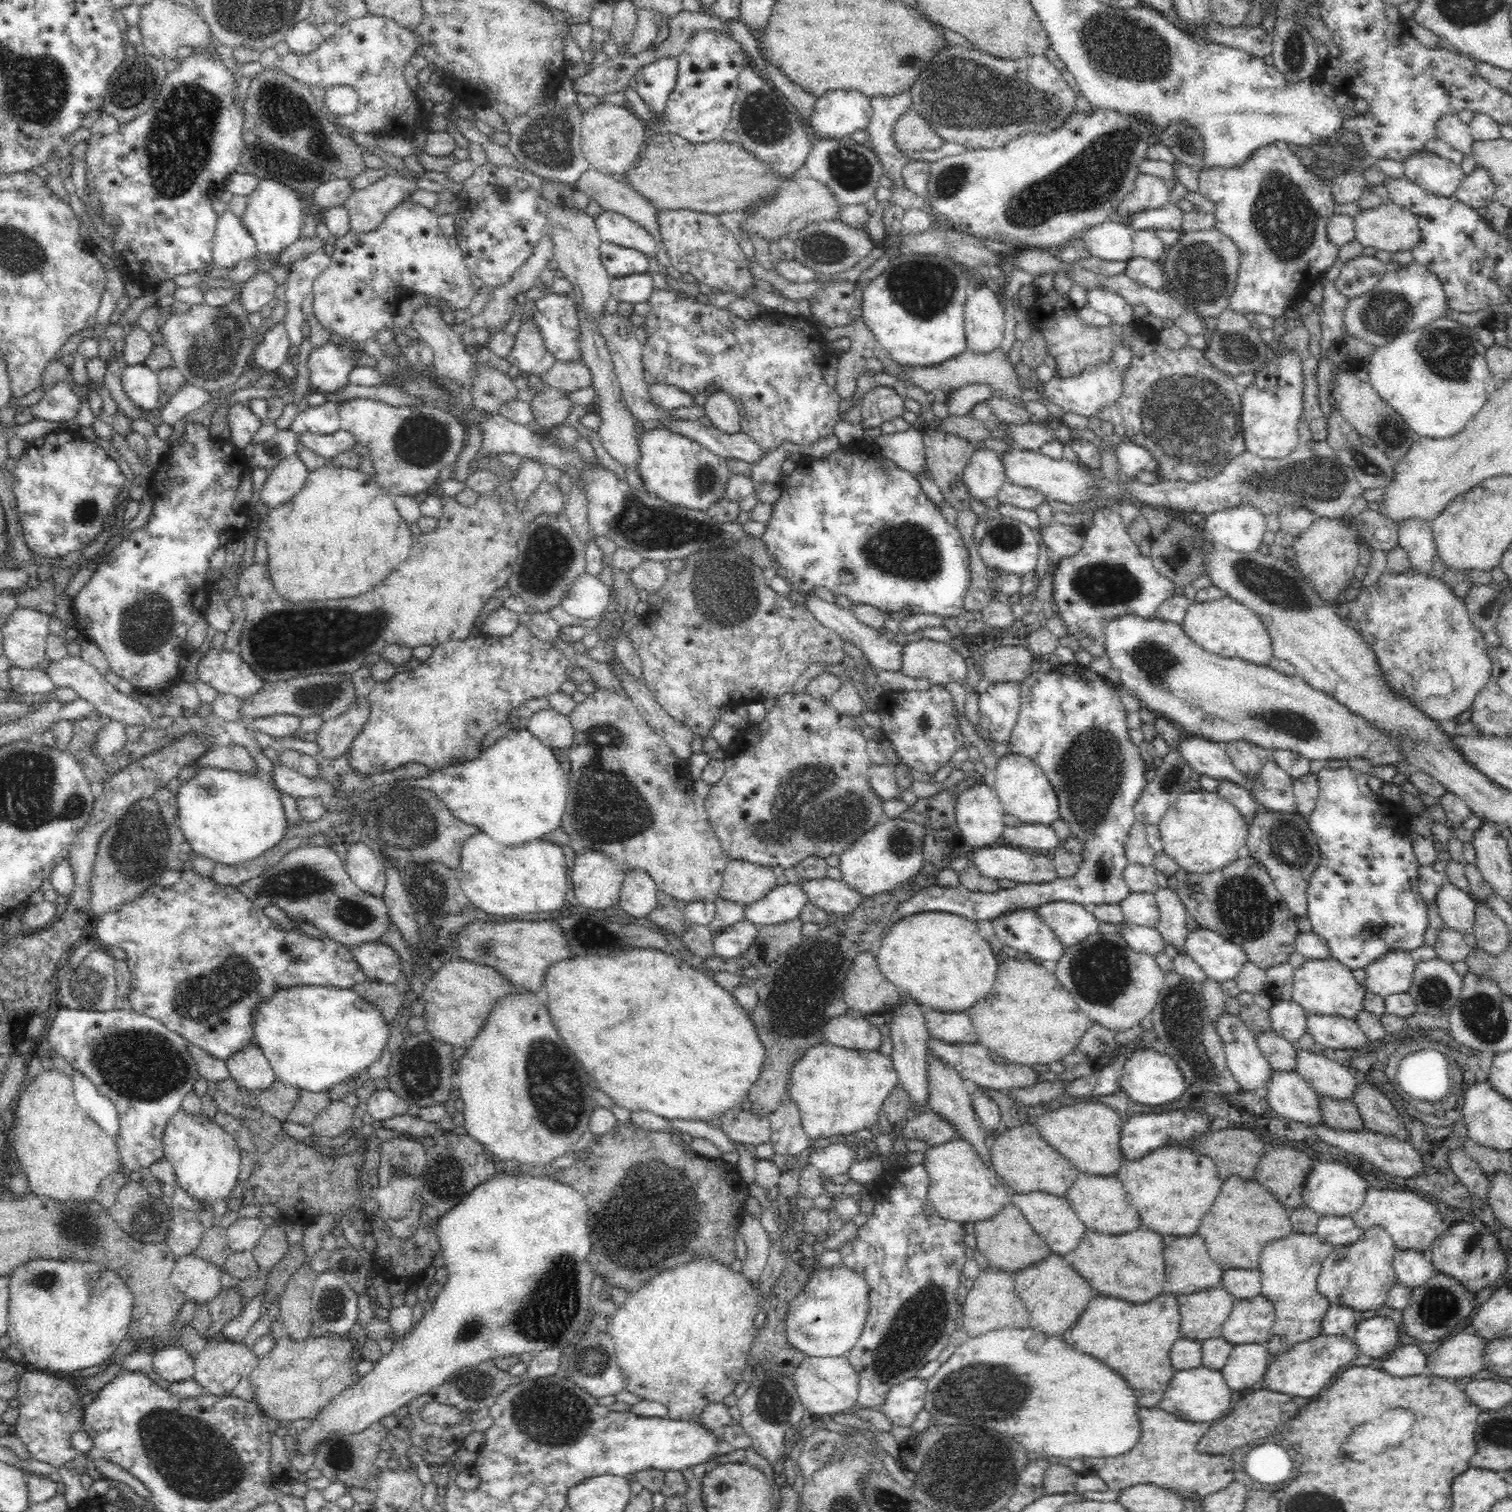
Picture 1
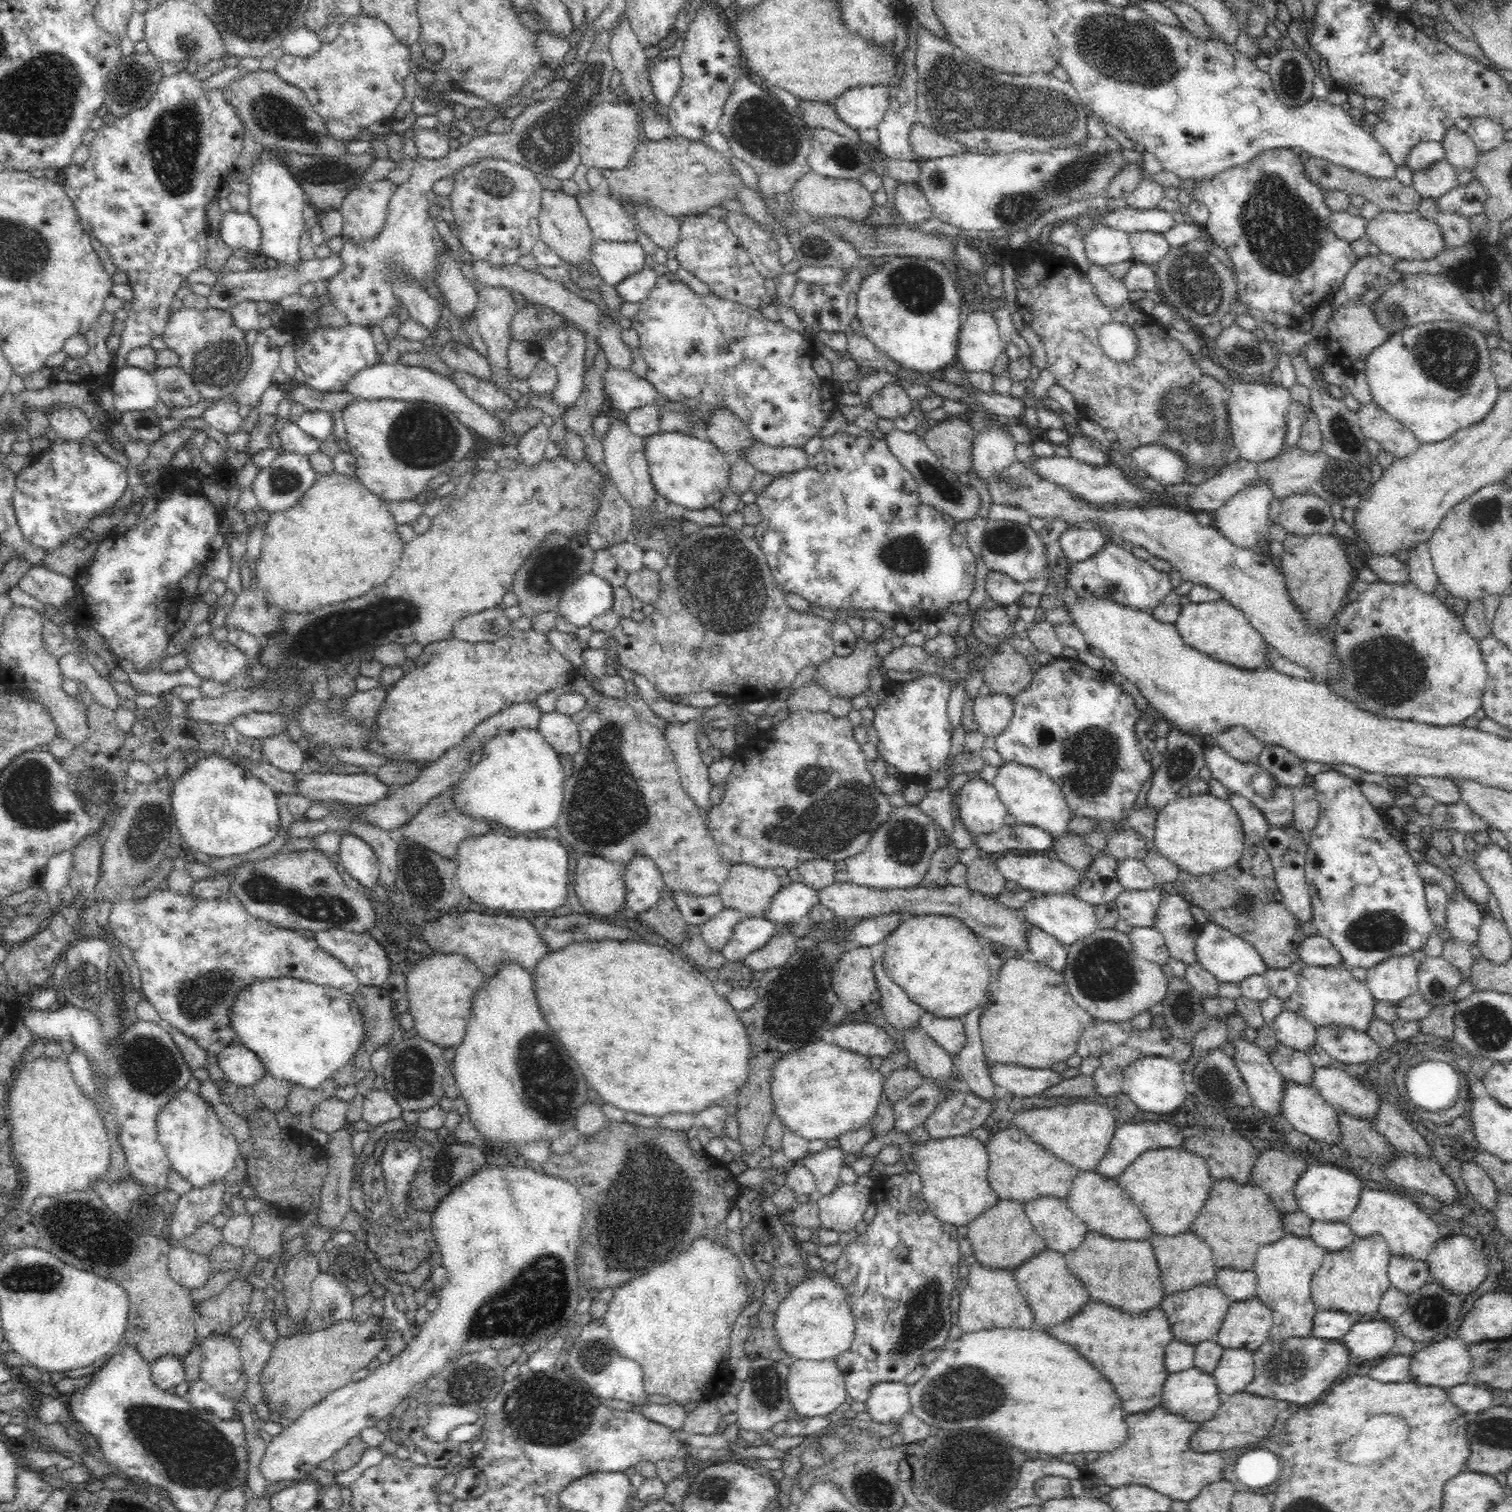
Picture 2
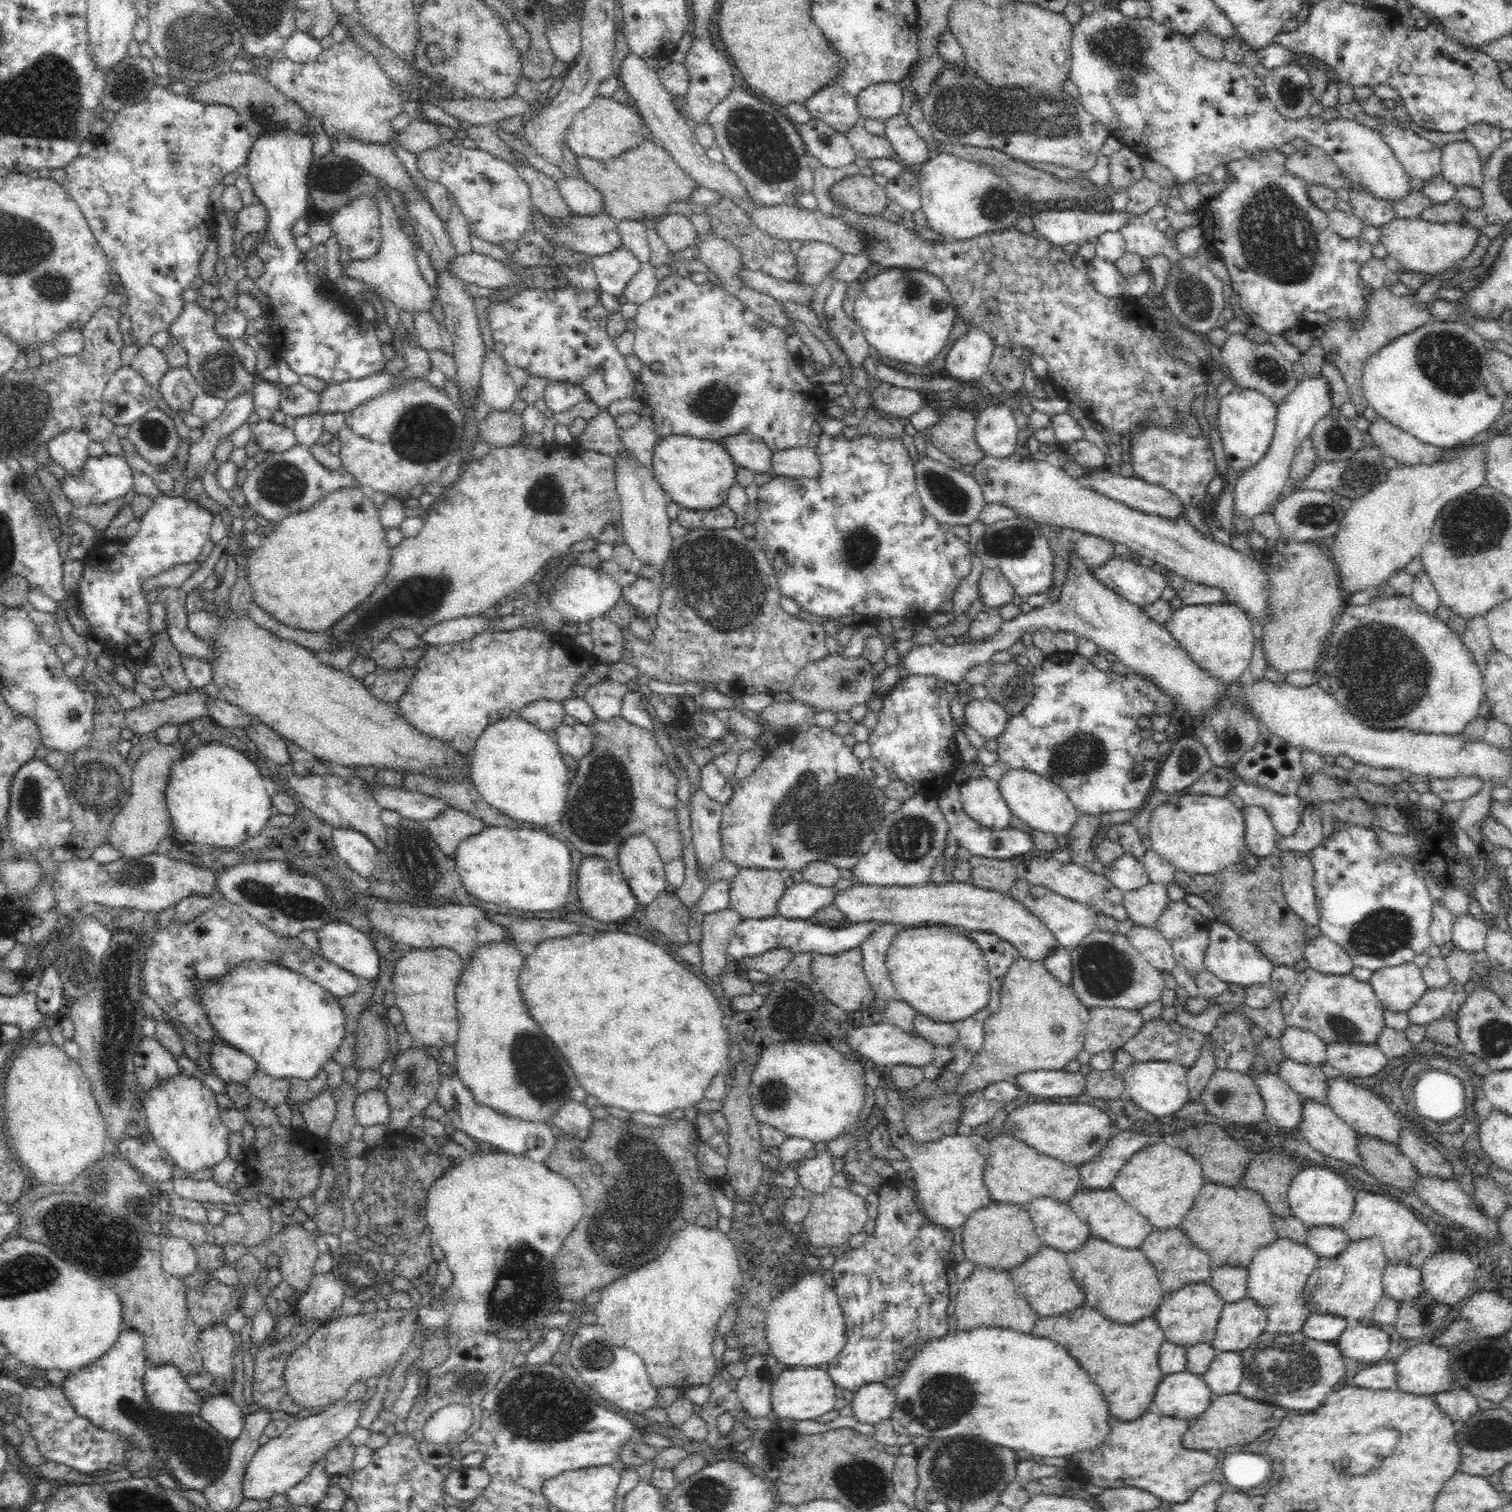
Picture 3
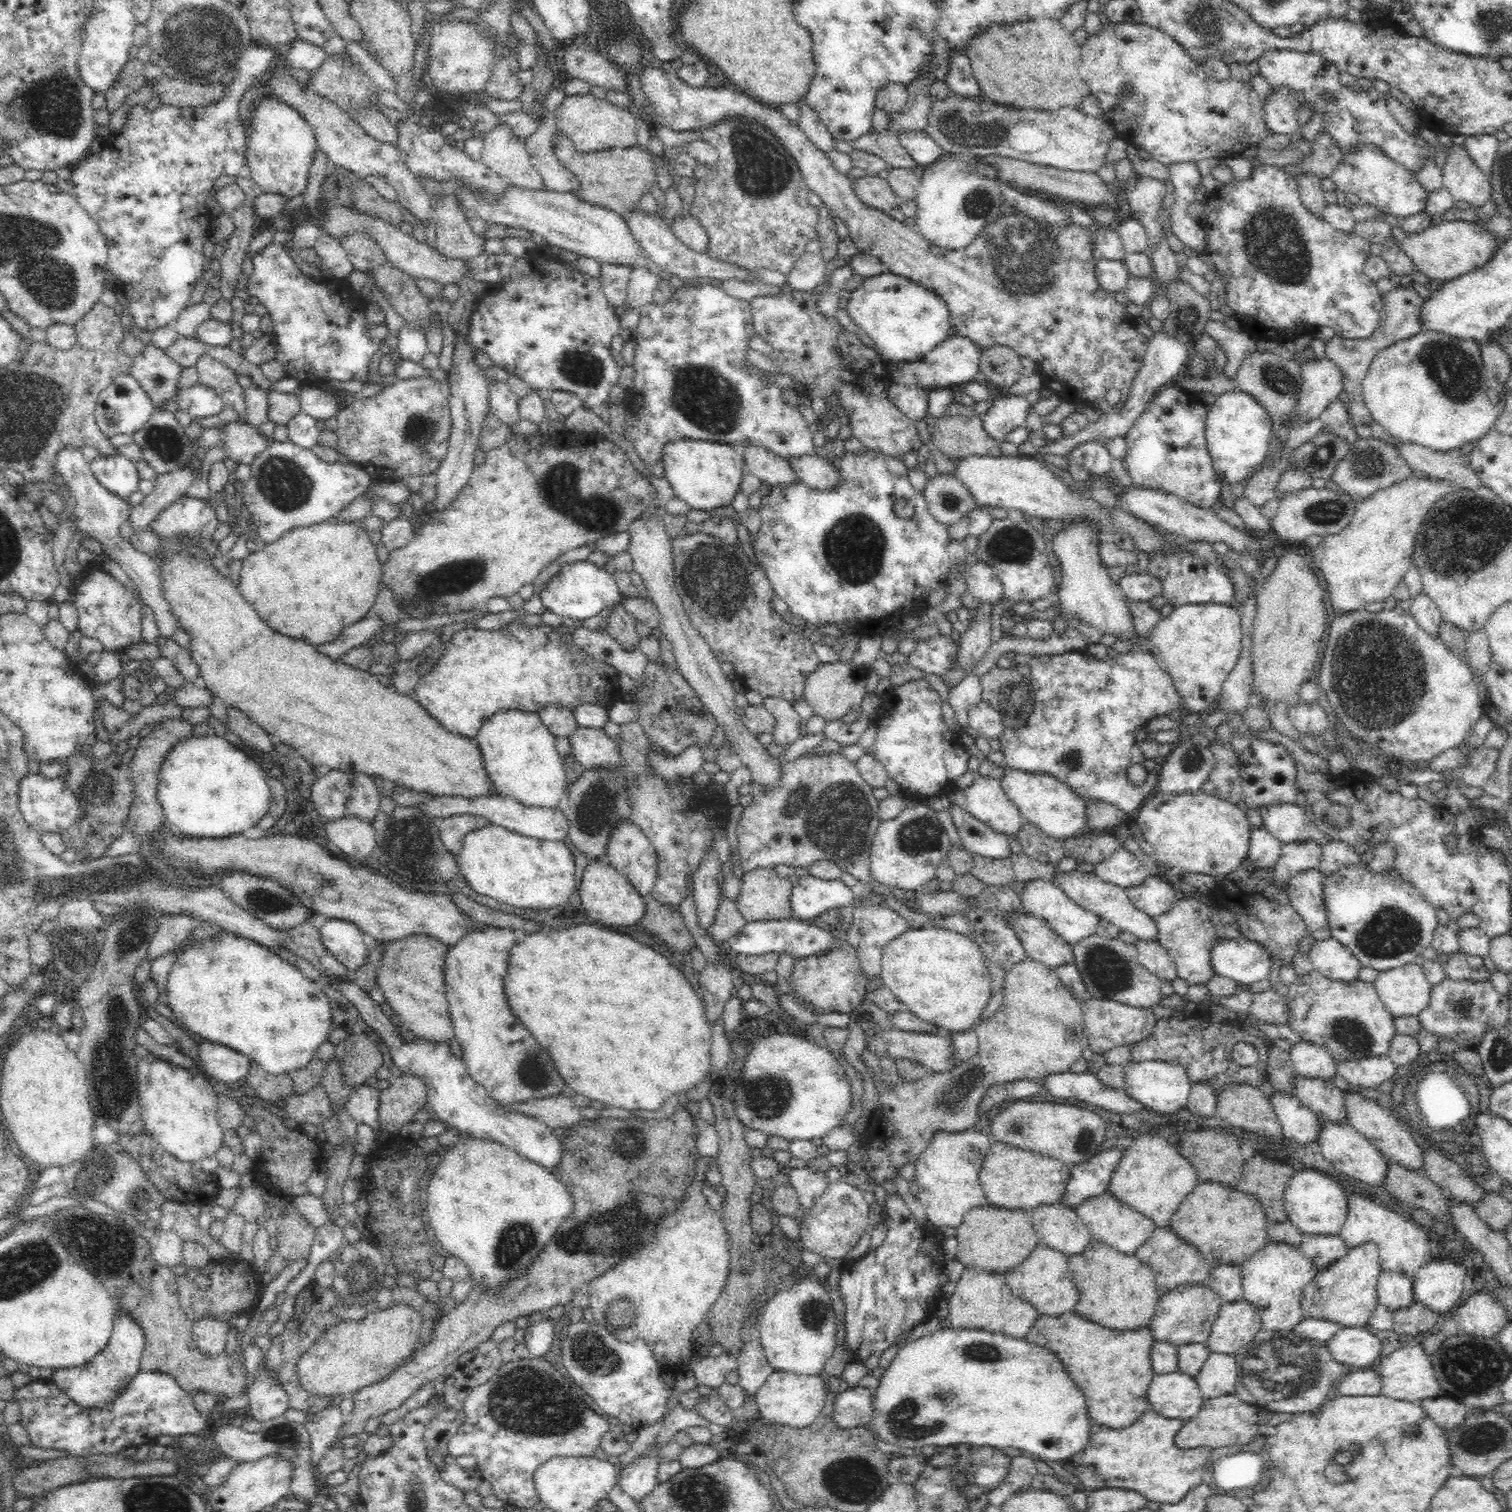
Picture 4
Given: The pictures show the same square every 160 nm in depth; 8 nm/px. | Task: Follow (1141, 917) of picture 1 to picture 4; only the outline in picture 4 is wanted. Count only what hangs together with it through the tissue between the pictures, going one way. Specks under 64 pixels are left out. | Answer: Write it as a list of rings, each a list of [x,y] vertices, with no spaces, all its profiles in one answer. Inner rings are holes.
[[[1150,875],[1142,884],[1128,888],[1127,895],[1138,910],[1156,918],[1172,908],[1177,900],[1175,889],[1170,882]]]

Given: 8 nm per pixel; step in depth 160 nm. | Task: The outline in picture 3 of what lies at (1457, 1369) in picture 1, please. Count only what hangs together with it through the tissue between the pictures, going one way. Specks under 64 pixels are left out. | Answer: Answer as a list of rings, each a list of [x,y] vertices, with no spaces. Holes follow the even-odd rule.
[[[1416,1344],[1393,1361],[1397,1389],[1411,1396],[1429,1396],[1451,1390],[1448,1351],[1433,1344]]]

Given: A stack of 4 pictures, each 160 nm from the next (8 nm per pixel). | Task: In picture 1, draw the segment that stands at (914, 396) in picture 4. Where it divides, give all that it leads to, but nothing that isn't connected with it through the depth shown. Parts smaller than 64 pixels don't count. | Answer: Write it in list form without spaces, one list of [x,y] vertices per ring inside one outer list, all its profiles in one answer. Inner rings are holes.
[[[876,386],[860,399],[862,424],[867,428],[881,426],[888,420],[902,416],[904,400],[890,386]]]

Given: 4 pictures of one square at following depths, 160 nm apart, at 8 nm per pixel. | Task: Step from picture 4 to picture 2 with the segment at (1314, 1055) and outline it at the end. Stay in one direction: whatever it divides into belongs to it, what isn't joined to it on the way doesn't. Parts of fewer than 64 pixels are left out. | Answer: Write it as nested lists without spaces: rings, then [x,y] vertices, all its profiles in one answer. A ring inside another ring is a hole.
[[[1282,1008],[1270,1025],[1279,1043],[1292,1051],[1307,1053],[1317,1044],[1317,1030],[1304,1018],[1286,1009]]]

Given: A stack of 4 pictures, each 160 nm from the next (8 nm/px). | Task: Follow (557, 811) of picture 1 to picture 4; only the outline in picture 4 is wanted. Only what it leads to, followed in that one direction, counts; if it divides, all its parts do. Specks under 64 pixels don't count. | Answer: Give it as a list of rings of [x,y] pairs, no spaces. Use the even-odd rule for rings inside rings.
[[[522,709],[497,710],[484,719],[474,739],[484,757],[484,765],[500,791],[498,795],[512,795],[528,806],[559,806],[561,794],[568,786],[563,759],[556,751],[554,734],[538,713]]]

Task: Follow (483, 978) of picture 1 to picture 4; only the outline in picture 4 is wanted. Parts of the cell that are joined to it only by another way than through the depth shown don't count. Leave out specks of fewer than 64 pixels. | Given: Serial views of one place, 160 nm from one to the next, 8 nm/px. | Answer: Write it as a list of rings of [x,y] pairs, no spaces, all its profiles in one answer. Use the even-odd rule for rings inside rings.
[[[412,933],[383,945],[383,953],[376,969],[376,986],[382,990],[384,1000],[390,1004],[394,1015],[400,1019],[400,1026],[424,1040],[449,1042],[455,1037],[455,1029],[441,973],[445,944],[432,935]]]

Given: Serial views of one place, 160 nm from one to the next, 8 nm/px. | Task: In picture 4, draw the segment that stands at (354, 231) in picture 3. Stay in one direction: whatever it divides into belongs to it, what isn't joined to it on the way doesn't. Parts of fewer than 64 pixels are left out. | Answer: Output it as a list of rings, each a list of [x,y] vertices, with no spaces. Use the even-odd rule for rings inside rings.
[[[356,232],[356,234],[346,236],[340,241],[342,248],[346,251],[348,261],[353,264],[353,269],[358,270],[358,272],[366,272],[366,270],[373,269],[387,261],[384,251],[365,234]]]

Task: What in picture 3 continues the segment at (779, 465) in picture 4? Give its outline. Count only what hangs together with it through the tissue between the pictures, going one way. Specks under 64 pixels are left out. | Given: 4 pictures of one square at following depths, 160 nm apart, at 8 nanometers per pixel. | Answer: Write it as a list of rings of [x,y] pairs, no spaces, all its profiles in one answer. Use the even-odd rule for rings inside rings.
[[[742,433],[722,440],[737,466],[747,468],[756,474],[773,474],[772,451],[770,447],[753,434]]]

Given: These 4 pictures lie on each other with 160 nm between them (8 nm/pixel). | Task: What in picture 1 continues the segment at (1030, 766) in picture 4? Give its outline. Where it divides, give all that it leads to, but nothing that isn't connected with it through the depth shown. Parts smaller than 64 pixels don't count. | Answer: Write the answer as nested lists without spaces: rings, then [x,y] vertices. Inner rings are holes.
[[[1077,662],[1074,664],[1062,664],[1060,666],[1054,664],[1054,668],[1052,670],[1048,670],[1048,672],[1044,672],[1044,670],[1039,670],[1035,667],[1035,670],[1031,673],[1031,676],[1028,676],[1028,679],[1025,682],[1022,682],[1019,690],[1019,699],[1020,699],[1020,710],[1019,716],[1017,718],[1016,724],[1011,732],[1011,737],[1007,740],[1008,744],[1008,752],[1010,754],[1017,754],[1017,756],[1024,756],[1029,758],[1032,762],[1035,762],[1048,777],[1050,784],[1054,787],[1055,793],[1057,794],[1057,799],[1059,802],[1059,811],[1061,815],[1061,819],[1068,824],[1070,827],[1070,836],[1074,838],[1078,838],[1080,842],[1084,843],[1082,850],[1082,864],[1080,864],[1080,868],[1076,874],[1069,876],[1069,878],[1058,877],[1056,880],[1052,880],[1052,882],[1044,883],[1044,884],[1020,884],[1018,883],[1013,888],[1000,887],[998,890],[994,892],[972,892],[964,886],[956,886],[956,887],[943,887],[938,884],[934,886],[928,886],[913,894],[910,898],[903,900],[896,908],[892,914],[892,922],[890,922],[890,926],[896,921],[902,918],[906,918],[906,916],[920,914],[924,912],[946,912],[948,914],[959,914],[960,916],[966,917],[970,919],[972,922],[984,919],[984,920],[994,920],[996,918],[1000,918],[1000,916],[1006,916],[1006,914],[1010,914],[1010,912],[1016,912],[1016,910],[1024,910],[1024,909],[1033,909],[1038,905],[1052,902],[1065,900],[1070,902],[1075,902],[1081,905],[1085,905],[1089,908],[1095,905],[1099,905],[1102,903],[1114,904],[1119,903],[1121,900],[1124,900],[1128,893],[1130,893],[1130,889],[1126,884],[1126,881],[1123,879],[1123,870],[1126,868],[1126,865],[1129,863],[1127,861],[1123,844],[1127,841],[1127,834],[1130,830],[1130,827],[1135,824],[1135,812],[1134,806],[1138,798],[1140,798],[1141,792],[1144,790],[1147,780],[1144,777],[1146,774],[1146,766],[1143,761],[1140,749],[1132,740],[1130,740],[1130,736],[1128,735],[1128,725],[1127,725],[1127,716],[1128,711],[1124,707],[1122,700],[1120,700],[1120,694],[1118,694],[1118,690],[1110,684],[1110,682],[1106,682],[1105,678],[1100,676],[1100,674],[1096,674],[1096,672],[1092,672],[1088,665],[1080,665]]]

